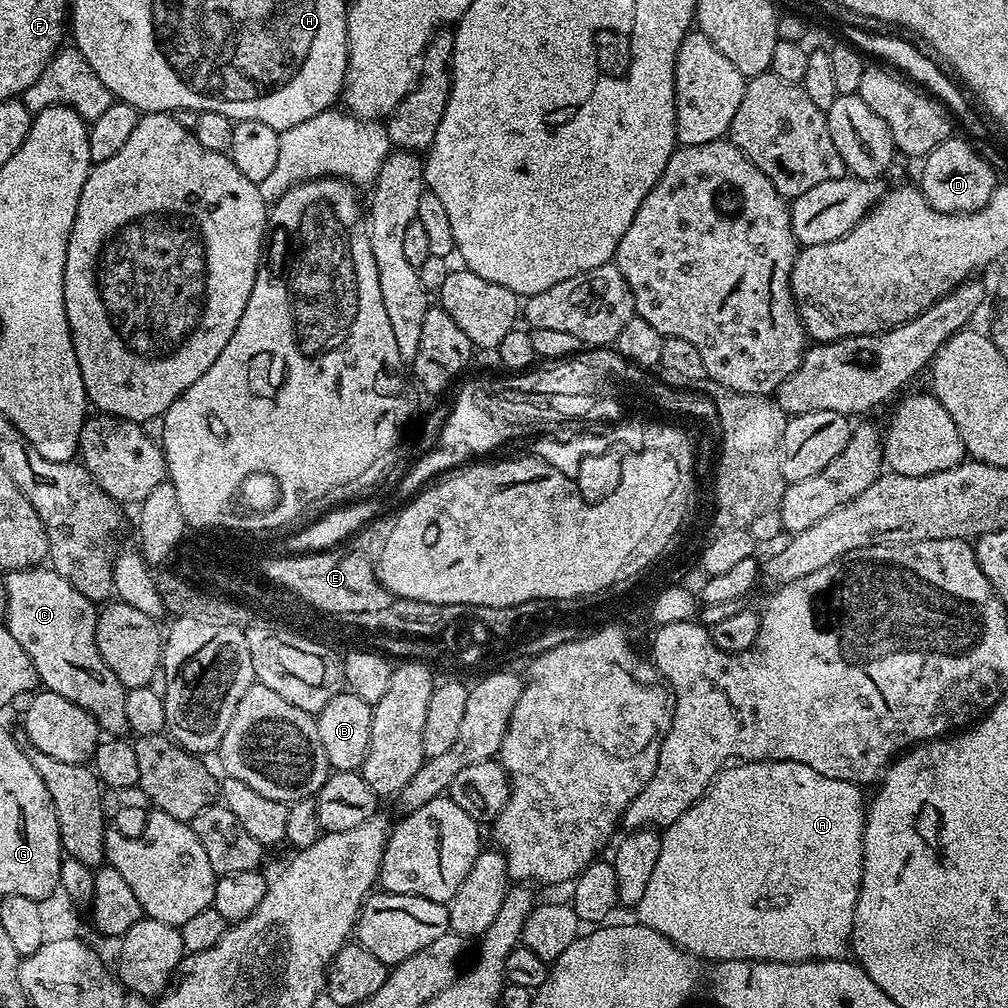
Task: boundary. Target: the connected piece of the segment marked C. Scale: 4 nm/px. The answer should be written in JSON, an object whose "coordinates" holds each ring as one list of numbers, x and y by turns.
{"coordinates":[[51,566,9,571,2,580,6,590,6,610,2,613,3,623,8,625,10,634,26,650,30,662,34,662,34,670,38,674,40,684,54,694,62,694,62,698,70,698,82,710,86,710,96,720,96,725,104,734,124,734,128,732,126,718,126,689,118,678,114,678,114,670,102,662,102,654,98,654,96,645,96,617,98,608,88,600,66,578,62,578]]}

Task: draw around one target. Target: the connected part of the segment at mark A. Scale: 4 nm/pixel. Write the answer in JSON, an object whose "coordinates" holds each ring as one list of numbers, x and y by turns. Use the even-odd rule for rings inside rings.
{"coordinates":[[753,760,725,767,709,784,702,799,690,806,682,818,663,829,658,863,654,865,654,874,650,874,650,883,646,885,646,894,642,894,642,902,634,906,635,919,704,960,773,960,796,964,800,960,845,959,852,947,852,923,864,861,866,796,864,800,860,792,863,791,857,785,838,778,826,778,826,774,818,774,818,770,810,770,810,766,797,760]]}

